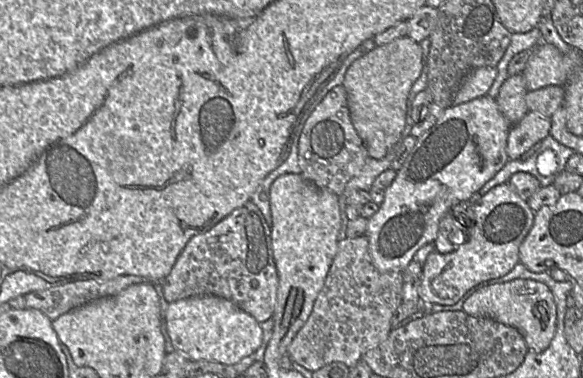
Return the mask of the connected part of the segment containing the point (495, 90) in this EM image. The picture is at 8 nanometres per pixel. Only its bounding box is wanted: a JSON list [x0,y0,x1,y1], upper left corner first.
[487,26,543,99]

